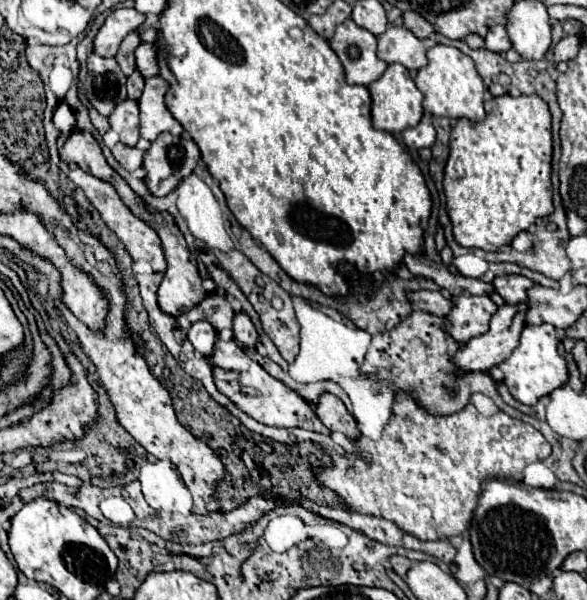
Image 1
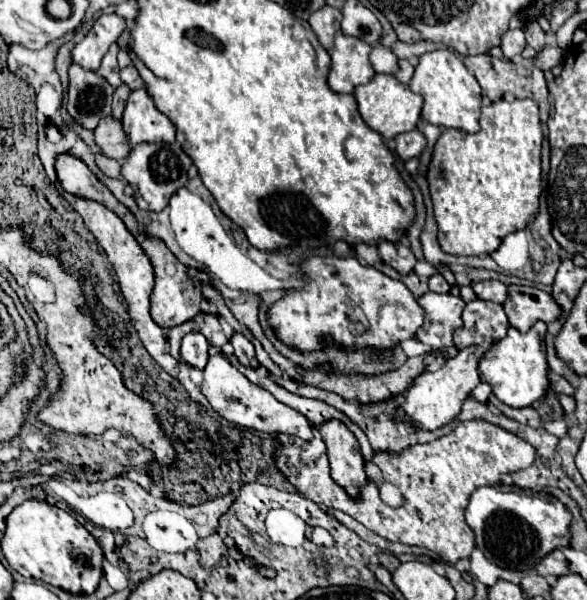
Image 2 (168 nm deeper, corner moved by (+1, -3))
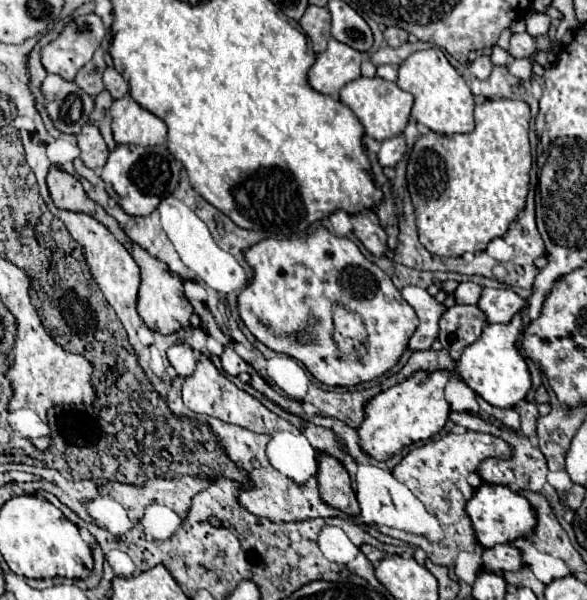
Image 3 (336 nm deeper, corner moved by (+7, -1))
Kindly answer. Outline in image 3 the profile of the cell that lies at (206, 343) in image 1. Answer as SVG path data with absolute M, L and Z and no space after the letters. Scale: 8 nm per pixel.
M175 344L167 350L167 360L169 364L175 368L177 376L191 376L193 374L193 368L197 364L197 356L195 352L187 346L187 344Z

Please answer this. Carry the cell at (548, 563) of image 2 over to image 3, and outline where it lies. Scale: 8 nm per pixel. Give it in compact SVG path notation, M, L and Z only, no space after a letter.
M495 544L493 548L483 548L481 554L483 570L519 570L523 566L521 552L511 544Z

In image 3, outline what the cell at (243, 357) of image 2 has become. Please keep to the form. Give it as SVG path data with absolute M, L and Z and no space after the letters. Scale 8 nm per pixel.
M225 348L223 356L221 356L221 364L223 364L223 372L229 376L239 376L249 370L249 364L239 354L235 354L235 350L231 350L231 348Z

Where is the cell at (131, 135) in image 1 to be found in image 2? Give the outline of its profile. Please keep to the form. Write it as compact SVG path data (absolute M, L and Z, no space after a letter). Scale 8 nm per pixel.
M105 116L99 122L99 126L95 128L95 140L103 148L103 154L107 154L109 158L115 158L119 162L123 162L133 148L127 140L121 120L117 120L113 116Z

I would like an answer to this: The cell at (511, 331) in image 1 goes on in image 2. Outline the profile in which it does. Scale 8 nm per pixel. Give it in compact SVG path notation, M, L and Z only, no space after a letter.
M477 344L477 346L461 348L455 358L449 358L443 364L443 368L415 378L411 388L407 388L403 394L403 402L397 408L397 416L411 420L413 424L421 424L427 430L435 430L435 428L451 422L461 412L461 406L463 406L465 398L469 396L469 392L473 392L473 388L481 382L479 380L479 362L491 350L491 346L493 344Z

